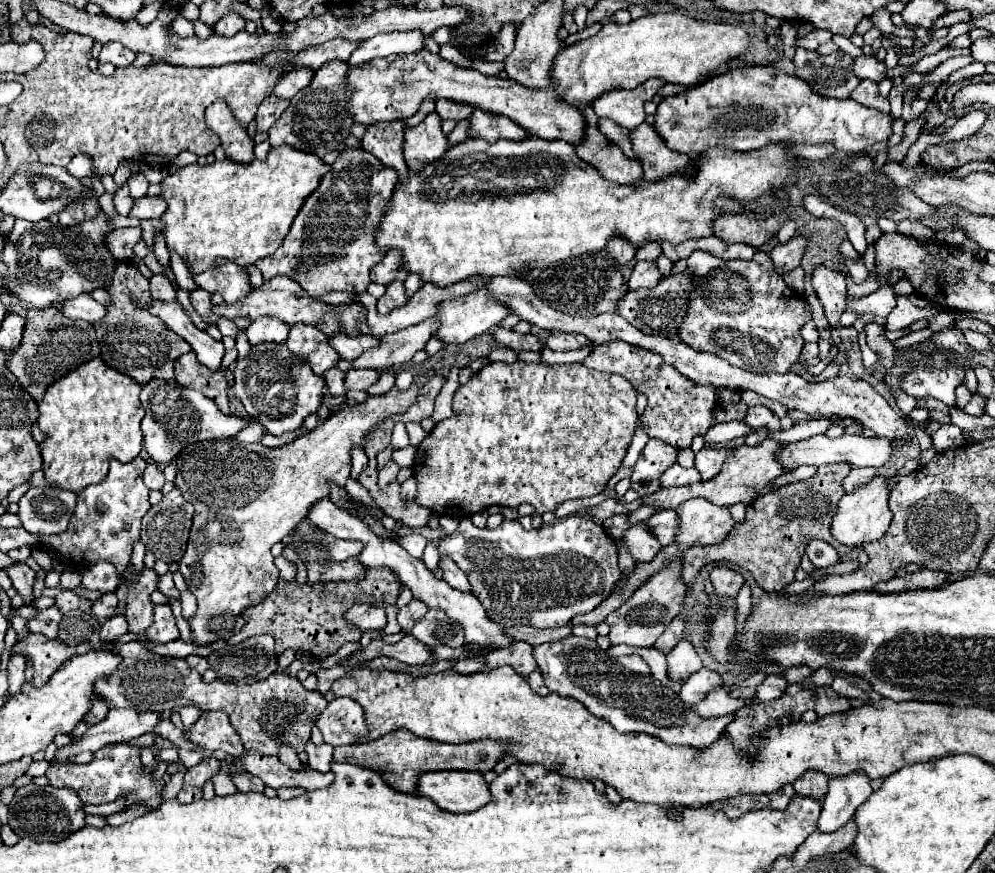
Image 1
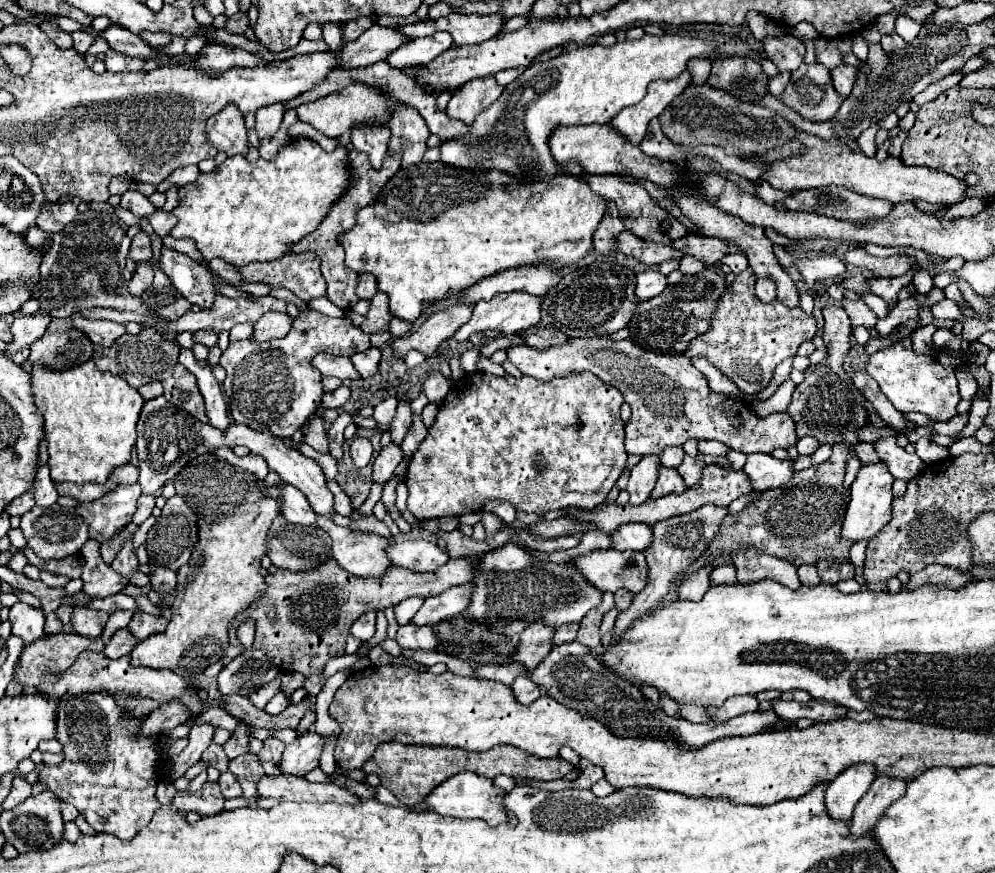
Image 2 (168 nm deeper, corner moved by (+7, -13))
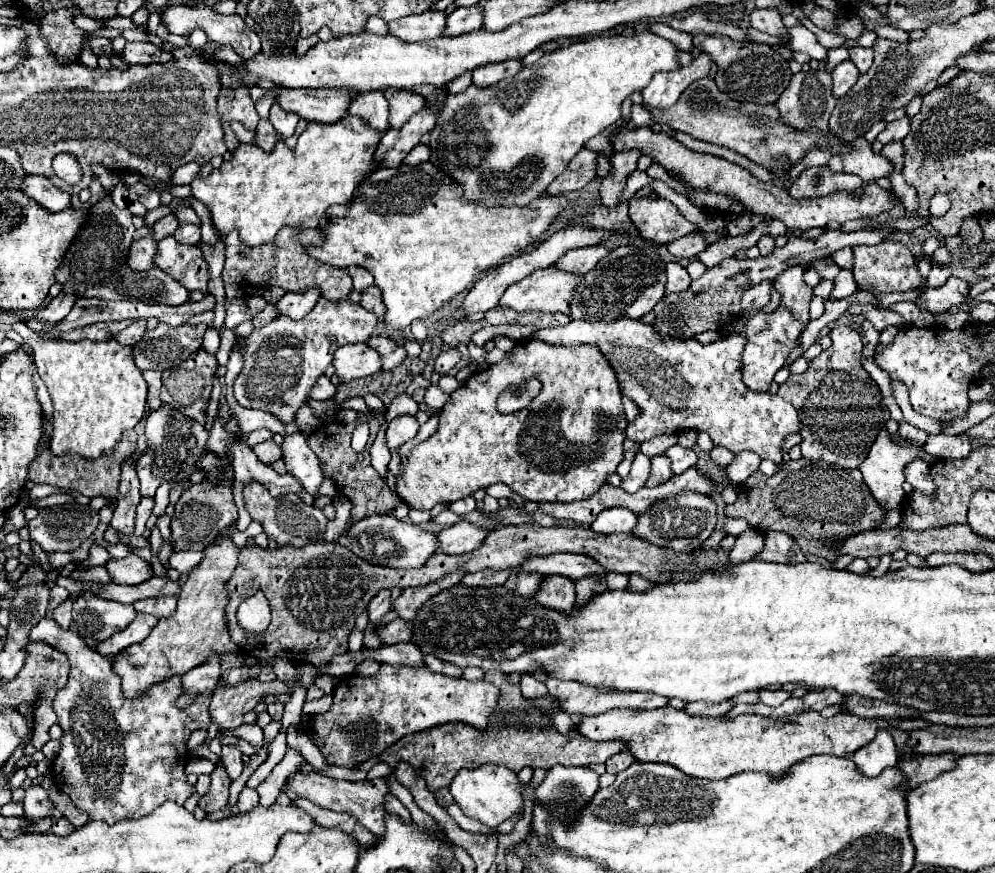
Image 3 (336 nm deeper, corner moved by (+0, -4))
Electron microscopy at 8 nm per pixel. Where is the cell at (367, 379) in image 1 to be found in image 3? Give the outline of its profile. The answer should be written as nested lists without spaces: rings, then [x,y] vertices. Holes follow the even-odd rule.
[[[321,375],[321,377],[317,379],[317,383],[313,385],[313,389],[309,391],[309,397],[311,397],[311,399],[325,401],[325,399],[331,399],[331,397],[335,395],[335,391],[337,391],[337,387],[335,387],[325,375]]]

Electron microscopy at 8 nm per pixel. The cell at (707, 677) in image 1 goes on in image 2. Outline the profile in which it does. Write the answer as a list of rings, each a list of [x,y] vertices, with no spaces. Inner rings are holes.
[[[734,696],[730,700],[726,700],[726,704],[722,704],[720,708],[706,706],[704,710],[712,722],[718,722],[718,720],[730,720],[730,718],[746,714],[746,712],[756,712],[756,708],[758,708],[756,696]]]

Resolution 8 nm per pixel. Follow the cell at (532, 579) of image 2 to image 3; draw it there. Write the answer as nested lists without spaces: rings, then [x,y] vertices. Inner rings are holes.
[[[513,571],[511,579],[505,583],[507,587],[511,587],[519,597],[527,597],[533,599],[537,593],[537,583],[541,583],[541,575],[537,573],[525,573],[525,571]]]

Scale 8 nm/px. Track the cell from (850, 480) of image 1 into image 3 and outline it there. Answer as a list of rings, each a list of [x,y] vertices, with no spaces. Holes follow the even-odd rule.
[[[851,325],[831,329],[833,345],[809,363],[803,375],[791,375],[777,395],[789,401],[801,421],[801,451],[807,459],[821,459],[845,469],[857,469],[867,457],[877,433],[889,419],[889,409],[883,405],[883,395],[877,383],[861,367],[861,335]]]

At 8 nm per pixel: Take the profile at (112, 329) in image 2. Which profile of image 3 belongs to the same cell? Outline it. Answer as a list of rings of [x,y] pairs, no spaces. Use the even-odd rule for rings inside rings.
[[[139,319],[139,321],[131,323],[127,329],[119,331],[119,333],[115,335],[115,339],[117,339],[119,343],[125,343],[125,345],[135,345],[135,343],[141,341],[141,337],[143,337],[145,331],[147,331],[147,323],[145,323],[143,319]]]

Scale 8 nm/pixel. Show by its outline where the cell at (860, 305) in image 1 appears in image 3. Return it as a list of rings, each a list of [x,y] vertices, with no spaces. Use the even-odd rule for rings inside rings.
[[[951,277],[943,287],[939,289],[925,289],[925,293],[921,295],[921,303],[919,307],[931,311],[931,313],[945,313],[951,307],[961,307],[971,303],[969,299],[969,291],[971,291],[971,283]]]

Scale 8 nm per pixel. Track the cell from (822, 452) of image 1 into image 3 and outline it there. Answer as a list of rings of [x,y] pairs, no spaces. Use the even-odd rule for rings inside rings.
[[[741,451],[735,455],[735,459],[725,467],[727,471],[727,477],[733,485],[739,485],[739,483],[745,483],[745,479],[759,467],[761,463],[761,457],[753,455],[751,451]]]

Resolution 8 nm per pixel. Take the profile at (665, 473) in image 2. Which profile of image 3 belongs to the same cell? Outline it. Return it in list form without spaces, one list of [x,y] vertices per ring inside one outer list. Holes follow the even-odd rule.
[[[665,455],[653,457],[651,459],[651,473],[649,473],[645,487],[657,487],[657,485],[665,483],[669,477],[673,477],[673,471],[669,467],[669,459],[665,459]]]

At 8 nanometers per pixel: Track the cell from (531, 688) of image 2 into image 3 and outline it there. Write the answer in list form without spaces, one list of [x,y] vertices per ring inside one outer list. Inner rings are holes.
[[[523,675],[521,677],[521,691],[525,699],[537,699],[537,697],[545,697],[547,695],[547,687],[543,681],[539,681],[533,675]]]

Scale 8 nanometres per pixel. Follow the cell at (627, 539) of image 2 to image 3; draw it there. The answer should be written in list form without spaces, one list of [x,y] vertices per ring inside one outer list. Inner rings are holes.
[[[613,507],[601,511],[601,515],[593,521],[591,529],[597,533],[631,533],[637,523],[637,515],[625,507]]]

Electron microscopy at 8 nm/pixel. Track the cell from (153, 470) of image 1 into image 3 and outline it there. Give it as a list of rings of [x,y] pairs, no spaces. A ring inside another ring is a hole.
[[[141,499],[139,505],[137,505],[137,517],[135,517],[135,531],[133,535],[135,537],[141,537],[143,531],[145,531],[145,523],[151,515],[151,509],[153,509],[153,499]]]

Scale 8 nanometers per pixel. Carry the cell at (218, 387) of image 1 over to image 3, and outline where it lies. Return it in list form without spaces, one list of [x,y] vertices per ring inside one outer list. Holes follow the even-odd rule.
[[[205,349],[195,351],[185,363],[181,363],[175,369],[165,369],[163,371],[163,387],[161,387],[161,401],[183,415],[205,423],[205,411],[209,405],[211,389],[213,389],[213,377],[217,371],[217,359],[215,355],[209,355]]]

